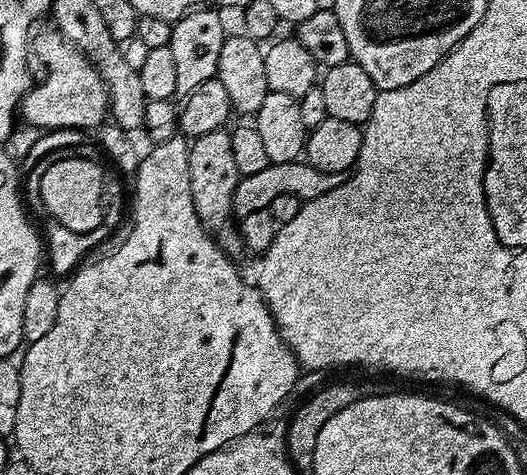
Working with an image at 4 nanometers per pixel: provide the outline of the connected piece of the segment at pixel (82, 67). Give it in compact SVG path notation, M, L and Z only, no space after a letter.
M56 39L41 53L45 64L45 78L38 80L25 94L19 110L23 121L34 125L37 131L50 129L92 130L92 125L107 117L109 92L105 90L103 79L97 68L78 49L64 39Z

